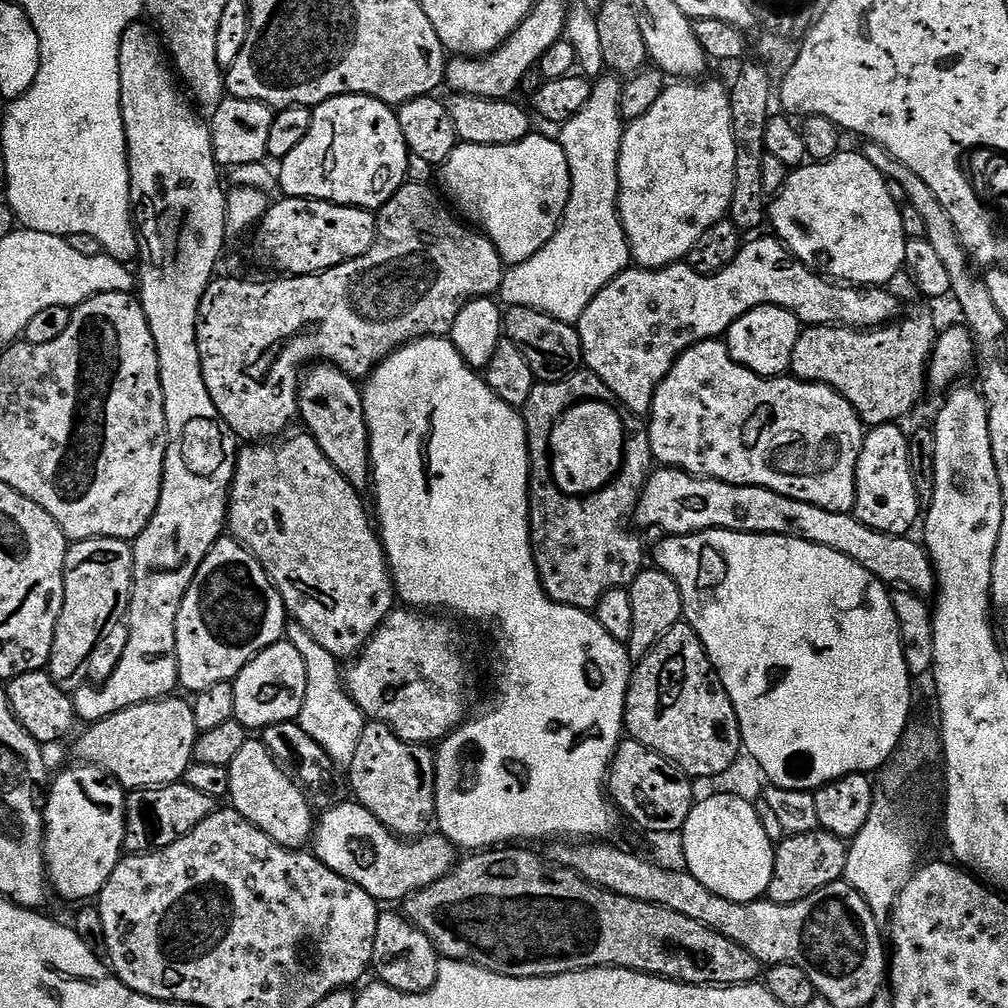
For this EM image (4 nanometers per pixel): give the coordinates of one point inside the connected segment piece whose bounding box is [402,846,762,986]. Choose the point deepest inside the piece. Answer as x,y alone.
511,912

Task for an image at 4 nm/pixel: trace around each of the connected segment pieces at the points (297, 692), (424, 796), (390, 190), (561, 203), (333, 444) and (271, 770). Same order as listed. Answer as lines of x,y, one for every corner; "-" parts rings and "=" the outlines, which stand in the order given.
281,642
262,650
248,663
232,684
235,720
249,730
263,730
287,720
295,721
306,698
306,662
294,646
=
365,723
362,738
358,738
358,750
354,750
354,758
347,765
346,780
352,783
355,803
370,810
370,814
391,830
393,836
415,838
425,835
431,829
428,827
433,827
436,819
436,757
431,747
402,742
402,738
385,724
=
332,96
326,102
315,105
312,108
312,121
310,130
306,138
302,138
302,143
295,150
290,150
284,160
279,161
280,168
280,188
285,197
297,196
303,200
325,200
331,204
345,204
351,208
367,208
369,210
379,210
383,204
390,202
390,198
408,180
408,158
409,150
406,146
406,138
402,138
402,126
396,117
397,109
390,104
383,104
381,100
376,100
372,96
=
529,134
525,140
506,146
457,143
450,158
446,158
446,162
438,168
439,191
447,197
451,207
461,217
469,216
464,218
469,221
477,220
472,222
479,225
490,242
494,242
498,254
508,266
534,258
534,254
538,254
538,250
542,250
542,246
546,246
546,242
554,238
560,219
564,216
566,202
570,198
570,166
566,162
566,154
559,139
552,137
551,140
548,136
536,135
=
317,363
303,373
300,382
300,414
299,419
304,420
307,435
314,437
322,454
334,462
334,466
354,486
357,492
364,494
369,491
372,482
372,451
370,450
370,434
364,413
364,394
361,385
352,377
347,376
343,370
334,364
=
250,738
242,750
238,750
234,762
227,767
230,774
228,796
231,807
240,812
242,818
258,826
258,830
274,838
274,842
283,848
300,850
314,836
314,816
312,820
312,808
308,805
309,793
280,768
283,767
272,757
263,739

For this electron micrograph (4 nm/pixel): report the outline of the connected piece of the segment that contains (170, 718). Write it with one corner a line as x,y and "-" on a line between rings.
176,699
151,700
145,704
130,706
126,710
118,710
118,714
110,714
106,718
89,723
85,727
88,729
81,734
80,741
76,744
77,761
106,770
125,790
160,788
164,784
181,783
186,770
194,762
198,729
191,703
187,699

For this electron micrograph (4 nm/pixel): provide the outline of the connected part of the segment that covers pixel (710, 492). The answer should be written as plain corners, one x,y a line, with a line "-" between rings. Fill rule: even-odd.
660,466
653,471
636,502
634,520
644,528
661,528
661,533
674,536
688,536
691,532
704,532
707,528
725,528
731,532
763,536
793,536
846,554
846,558
858,562
870,575
883,580
885,585
903,586
925,598
931,597
937,589
936,572
928,549
923,543
916,541
915,544
911,535
882,534
847,512
822,510
822,506
810,506
810,502
798,502
774,490
691,476
681,468

